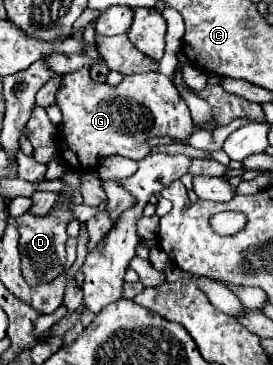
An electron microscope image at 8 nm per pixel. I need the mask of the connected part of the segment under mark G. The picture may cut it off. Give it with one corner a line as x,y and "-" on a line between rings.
78,68
64,76
56,102
62,108
62,124
58,128
62,136
66,134
62,140
62,158
72,170
80,168
80,172
96,170
100,160
112,154
140,160
150,154
146,142
154,136
176,138
184,144
194,130
188,106
180,100
172,80
160,72
124,76
116,88
110,88
92,82
88,68

